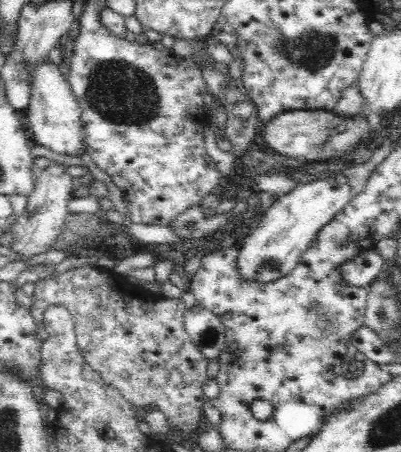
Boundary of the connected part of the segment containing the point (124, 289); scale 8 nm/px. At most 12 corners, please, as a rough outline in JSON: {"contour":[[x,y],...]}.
{"contour":[[112,269],[37,281],[84,362],[136,409],[204,425],[209,359],[188,308]]}

